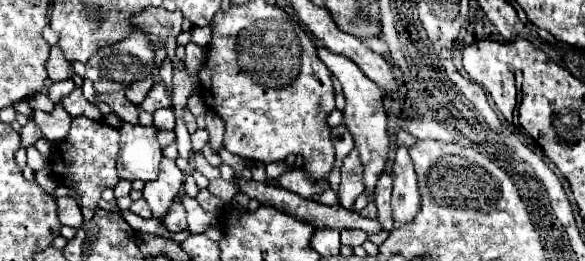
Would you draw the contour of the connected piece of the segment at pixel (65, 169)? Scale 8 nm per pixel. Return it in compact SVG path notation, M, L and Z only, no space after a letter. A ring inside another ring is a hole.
M86 116L72 118L72 128L68 136L56 144L52 152L52 162L54 162L54 174L58 174L60 182L66 186L74 186L78 194L82 196L78 200L84 220L90 220L98 202L100 202L100 192L106 186L116 186L120 180L116 174L116 156L118 156L118 142L120 142L120 132L106 122L96 122Z

